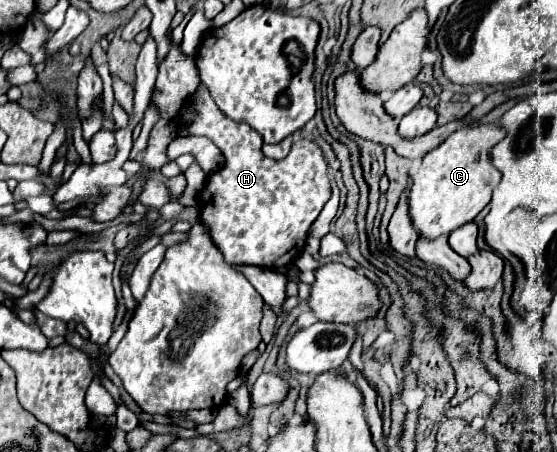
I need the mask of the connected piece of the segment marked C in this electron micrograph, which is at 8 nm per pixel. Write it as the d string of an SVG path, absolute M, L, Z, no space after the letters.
M480 123L454 131L442 145L428 153L412 175L408 205L412 225L428 239L450 235L460 225L472 221L490 201L492 189L500 183L500 171L490 163L492 147L504 139L500 123Z

